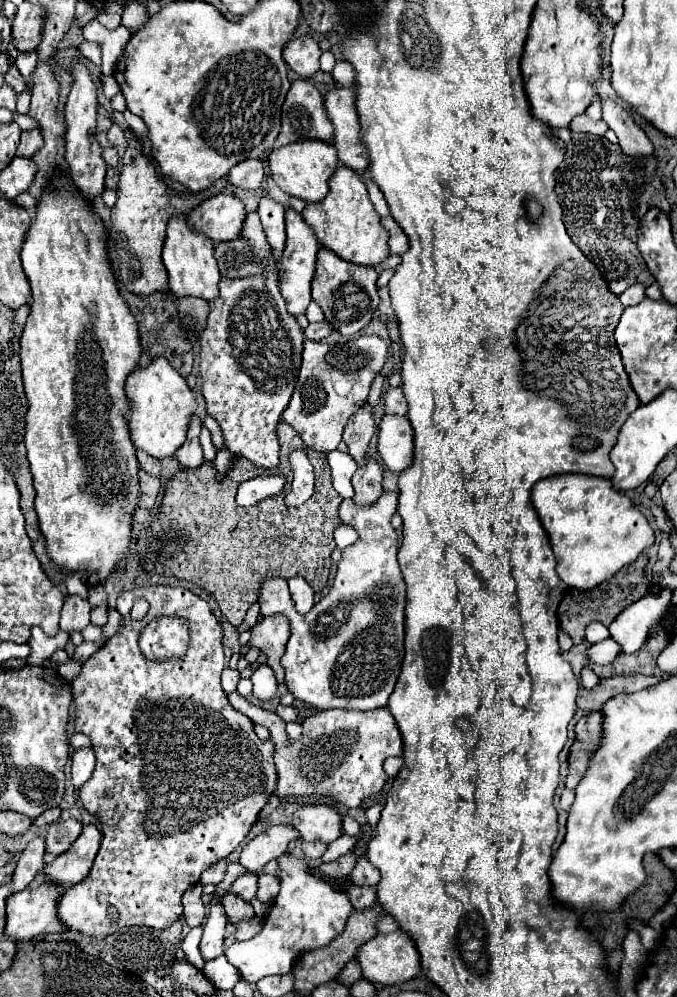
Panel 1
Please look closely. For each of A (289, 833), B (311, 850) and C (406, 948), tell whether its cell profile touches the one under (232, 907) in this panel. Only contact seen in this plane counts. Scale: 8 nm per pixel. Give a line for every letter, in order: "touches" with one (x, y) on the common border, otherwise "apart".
A: apart
B: apart
C: apart

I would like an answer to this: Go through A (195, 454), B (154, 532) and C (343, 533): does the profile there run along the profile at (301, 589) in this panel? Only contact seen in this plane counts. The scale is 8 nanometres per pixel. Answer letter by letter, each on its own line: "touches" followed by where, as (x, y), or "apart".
A: apart
B: touches (304, 580)
C: apart

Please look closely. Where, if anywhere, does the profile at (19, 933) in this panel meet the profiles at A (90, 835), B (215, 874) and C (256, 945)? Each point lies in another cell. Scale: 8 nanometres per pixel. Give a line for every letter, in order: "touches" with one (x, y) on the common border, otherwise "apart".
A: touches (55, 884)
B: apart
C: apart

